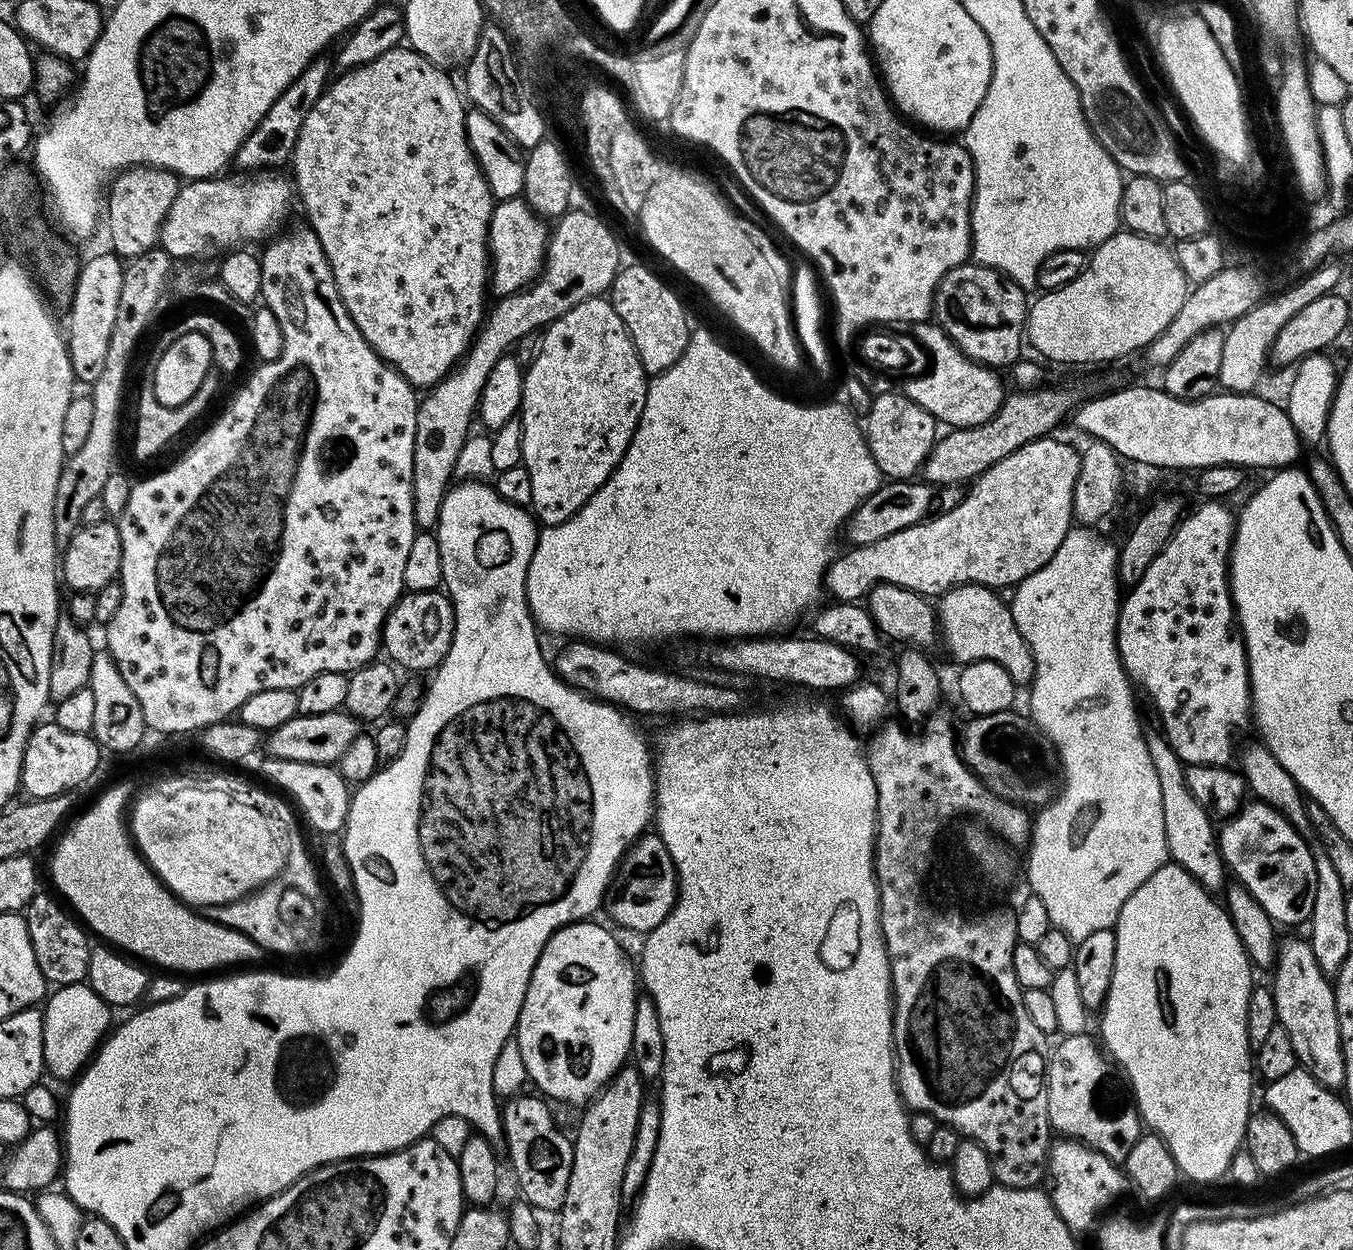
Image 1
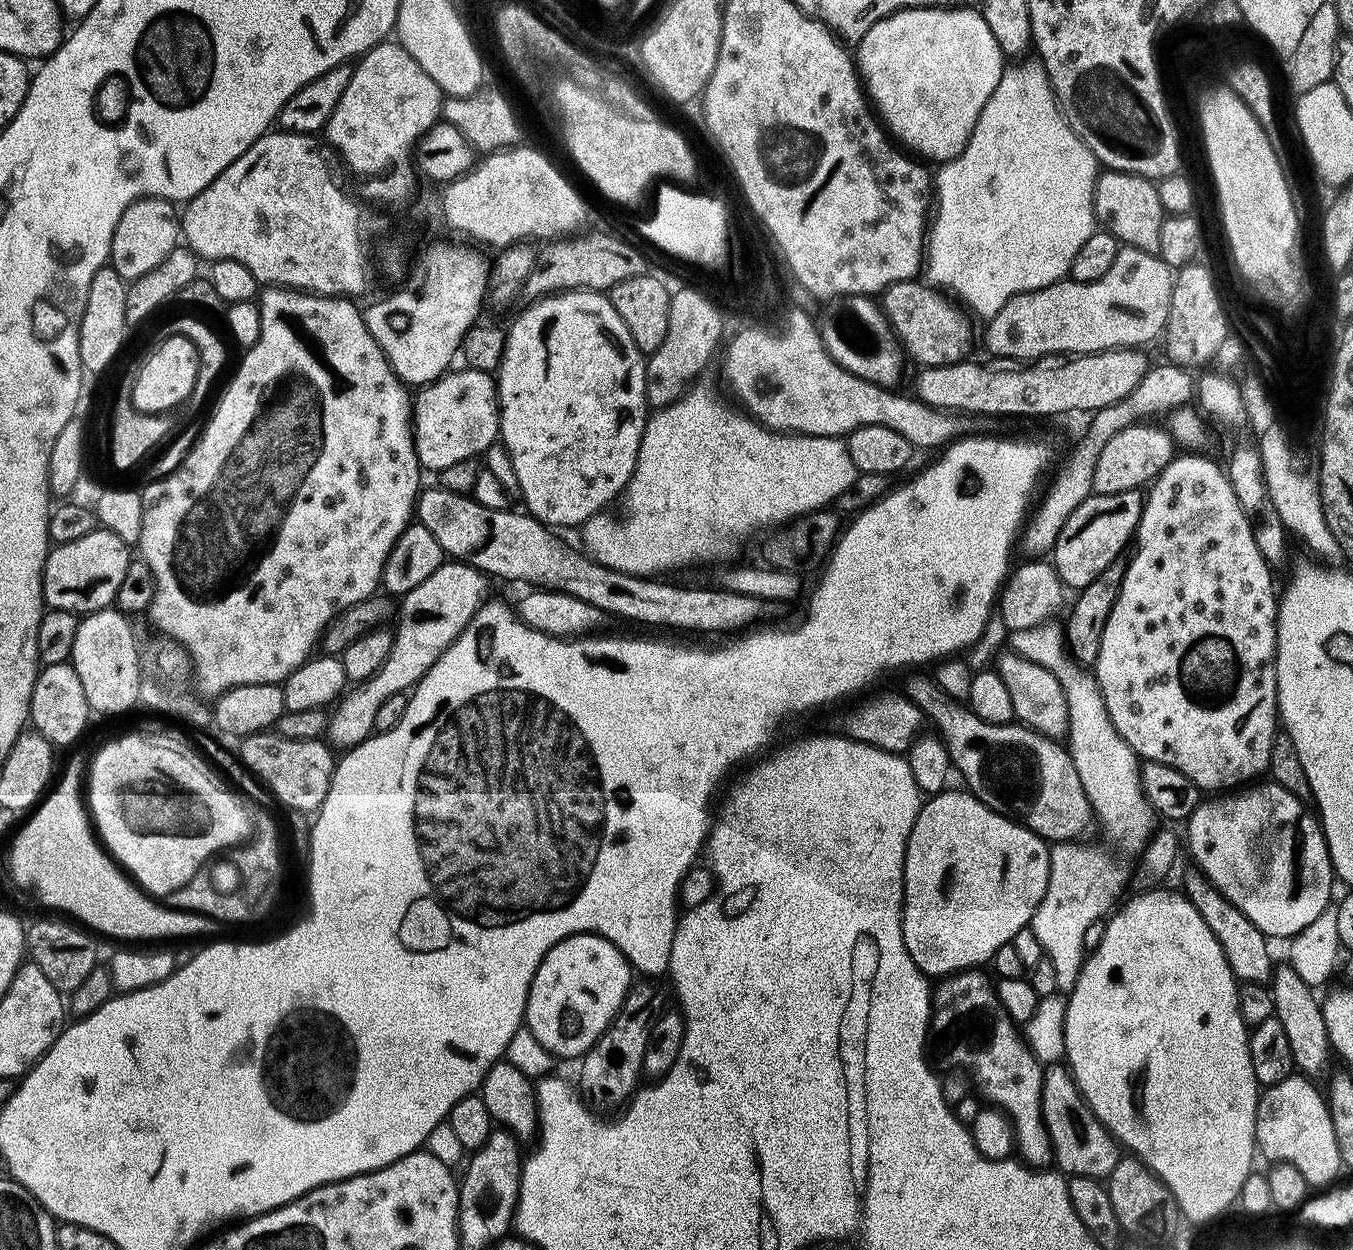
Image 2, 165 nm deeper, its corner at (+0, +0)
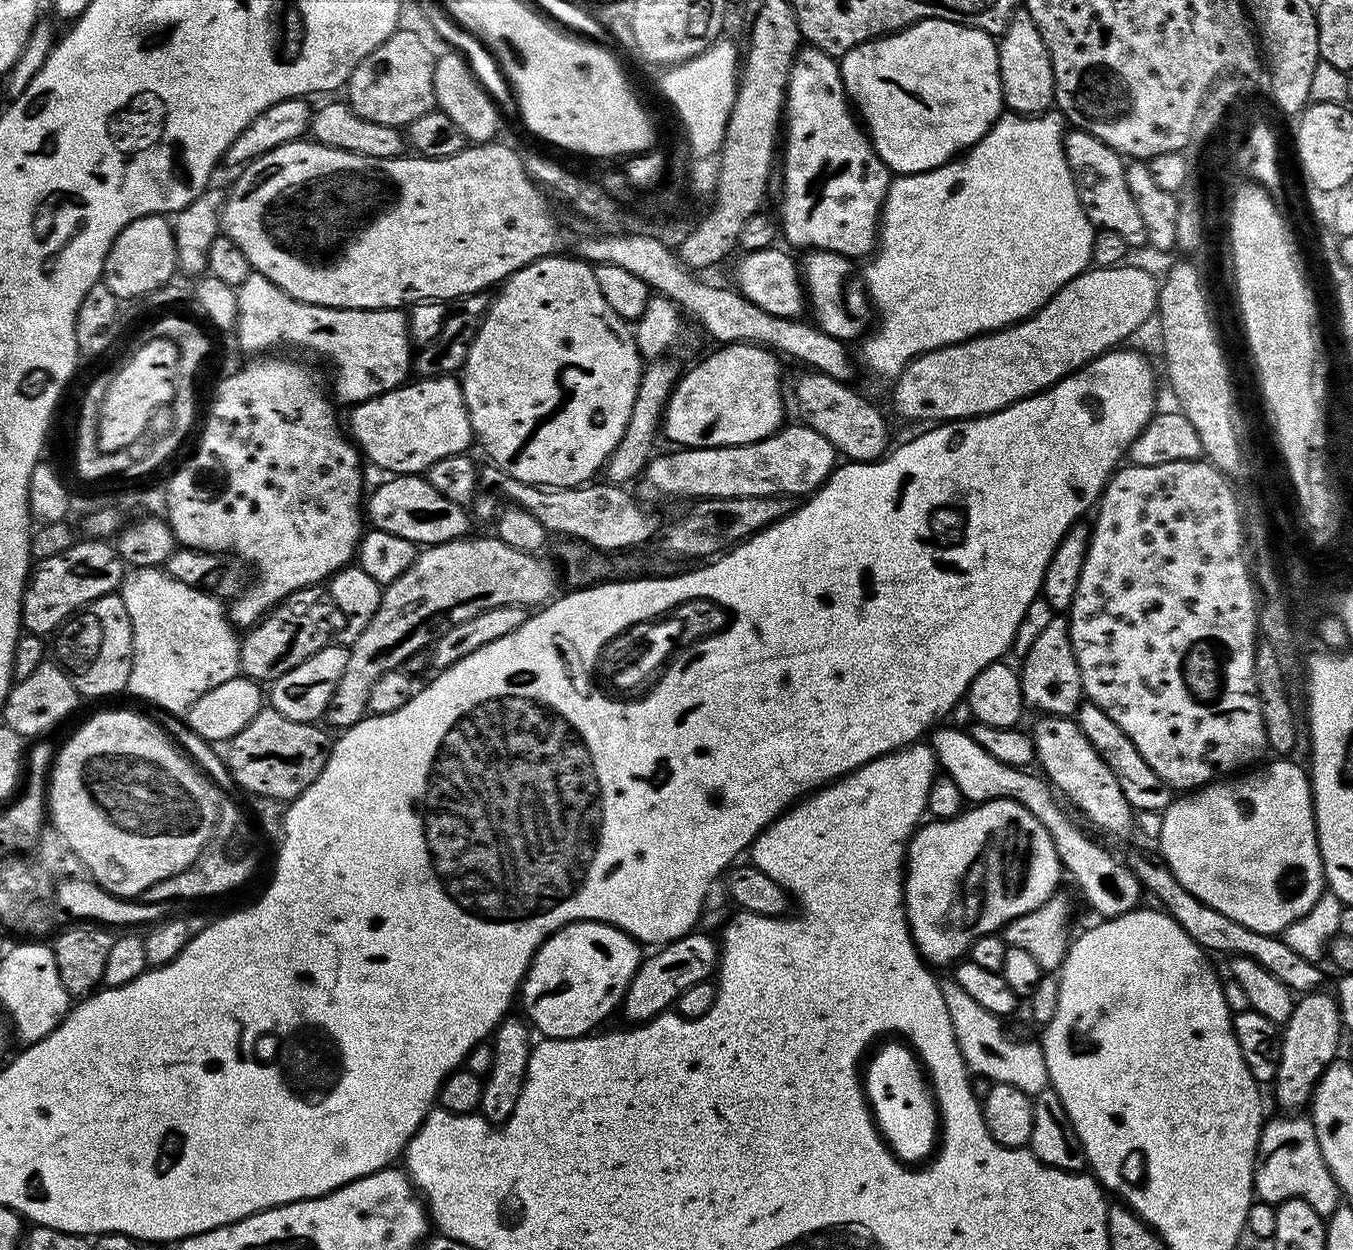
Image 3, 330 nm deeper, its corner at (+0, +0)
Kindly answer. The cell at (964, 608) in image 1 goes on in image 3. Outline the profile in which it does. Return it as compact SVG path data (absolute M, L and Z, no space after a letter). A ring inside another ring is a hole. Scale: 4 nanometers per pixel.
M1041 715L1030 735L1036 748L1035 759L1053 789L1069 805L1073 804L1094 827L1108 836L1128 836L1134 832L1134 810L1114 778L1114 770L1102 762L1098 750L1090 746L1086 734L1076 725L1075 719L1066 716Z

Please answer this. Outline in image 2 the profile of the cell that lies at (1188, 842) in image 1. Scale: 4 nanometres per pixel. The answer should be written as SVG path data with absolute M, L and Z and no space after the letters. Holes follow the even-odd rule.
M1189 867L1189 872L1184 876L1183 895L1202 914L1202 922L1214 930L1214 938L1218 938L1218 946L1222 946L1222 954L1226 954L1226 962L1230 970L1235 974L1237 981L1254 982L1255 984L1268 984L1272 979L1274 971L1274 959L1272 952L1268 949L1269 937L1264 935L1238 906L1234 906L1224 895L1206 879L1199 868Z

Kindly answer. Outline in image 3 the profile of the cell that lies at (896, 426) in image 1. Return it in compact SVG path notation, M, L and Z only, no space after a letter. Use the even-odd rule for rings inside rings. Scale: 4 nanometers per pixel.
M804 370L796 380L794 398L801 423L822 434L841 457L853 463L868 463L887 453L890 432L883 414L851 385L834 380L824 372Z

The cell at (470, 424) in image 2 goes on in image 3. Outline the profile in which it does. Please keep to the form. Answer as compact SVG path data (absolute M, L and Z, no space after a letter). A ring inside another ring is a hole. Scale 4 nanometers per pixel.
M455 375L413 379L398 388L383 392L380 396L351 405L349 412L352 413L349 414L348 420L346 416L346 428L356 447L367 459L369 456L378 467L389 468L389 473L392 474L427 473L428 468L434 466L434 462L467 453L468 447L474 444L464 390L461 381Z

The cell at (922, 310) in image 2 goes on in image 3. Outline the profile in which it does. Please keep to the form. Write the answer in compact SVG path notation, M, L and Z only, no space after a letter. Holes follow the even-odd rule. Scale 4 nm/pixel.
M824 248L805 251L803 256L802 283L806 289L810 312L812 308L811 319L816 327L833 336L835 340L853 342L852 340L858 339L859 341L869 331L874 320L872 301L861 279L861 269L855 268L852 265L855 263L849 257L834 254Z

